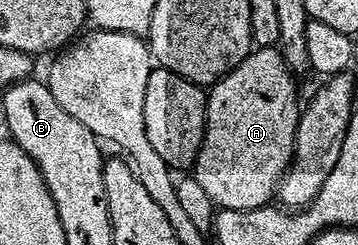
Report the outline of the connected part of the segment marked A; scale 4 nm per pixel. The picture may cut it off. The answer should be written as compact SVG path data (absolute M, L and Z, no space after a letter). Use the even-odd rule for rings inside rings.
M262 46L249 51L246 58L219 81L214 82L205 100L205 139L197 153L191 174L207 192L214 207L222 210L254 210L274 201L285 169L293 160L297 121L302 107L297 106L297 82L294 71L285 63L280 49Z

